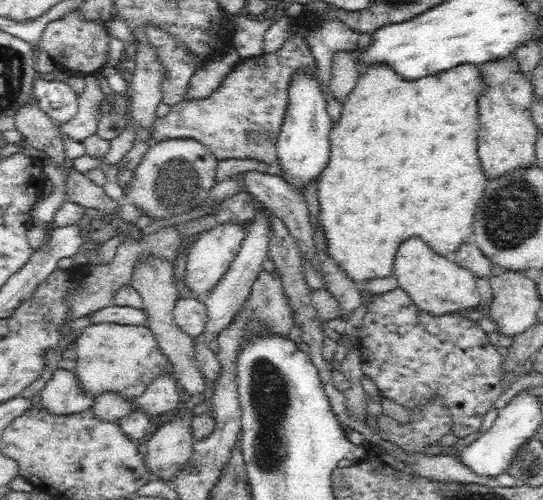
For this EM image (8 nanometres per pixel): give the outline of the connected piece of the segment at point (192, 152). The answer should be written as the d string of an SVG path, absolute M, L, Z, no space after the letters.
M165 139L151 144L135 168L133 180L123 188L124 198L141 208L143 215L156 220L203 208L216 183L217 157L195 139Z

